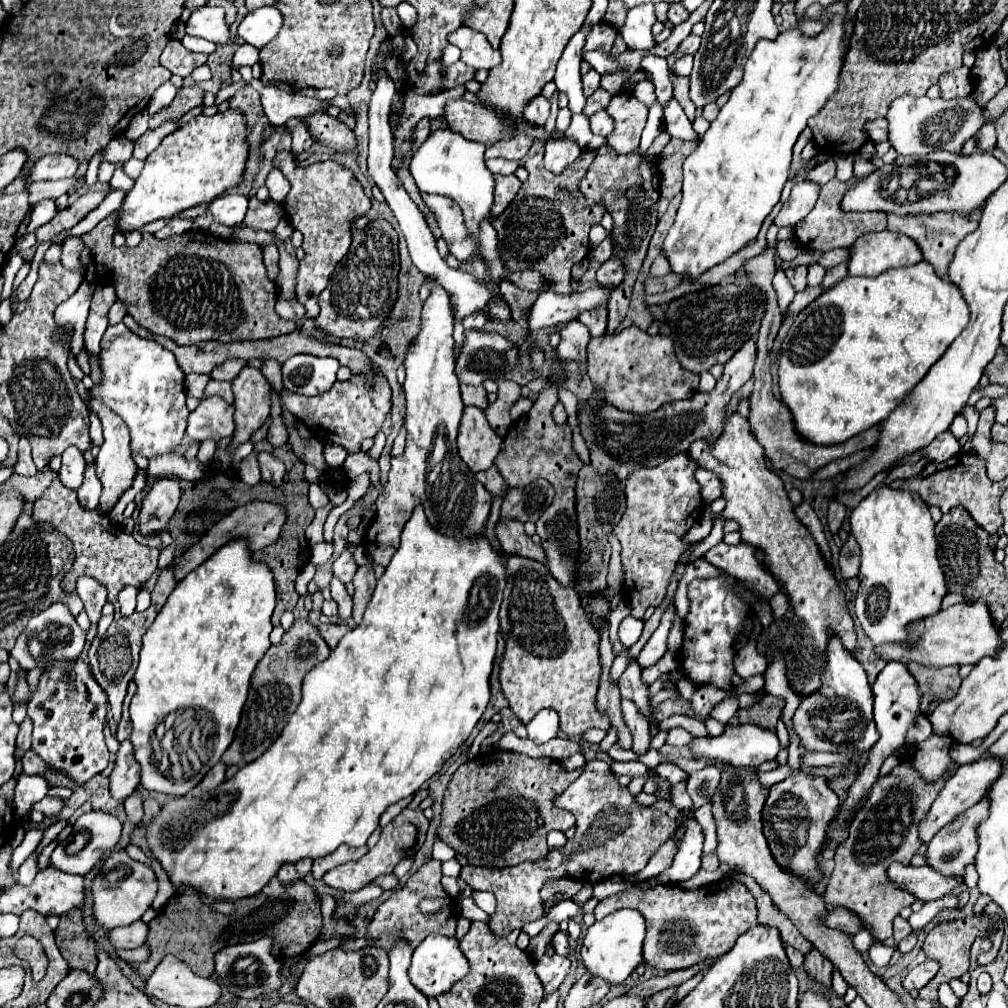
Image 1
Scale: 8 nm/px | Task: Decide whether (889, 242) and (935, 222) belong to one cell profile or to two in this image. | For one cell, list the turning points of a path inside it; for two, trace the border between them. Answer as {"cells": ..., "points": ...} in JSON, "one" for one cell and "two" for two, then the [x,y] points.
{"cells":"two","points":[[898,233],[903,233],[904,235],[910,237],[910,239],[914,239],[914,241],[916,241],[916,243],[922,248],[924,260]]}

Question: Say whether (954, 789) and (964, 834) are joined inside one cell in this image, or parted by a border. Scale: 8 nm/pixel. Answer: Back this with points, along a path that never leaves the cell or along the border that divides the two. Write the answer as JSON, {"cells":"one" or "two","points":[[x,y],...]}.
{"cells":"two","points":[[928,843],[934,838],[934,835],[940,832],[942,827],[954,821],[960,813],[970,809],[970,807],[973,807],[985,798]]}

